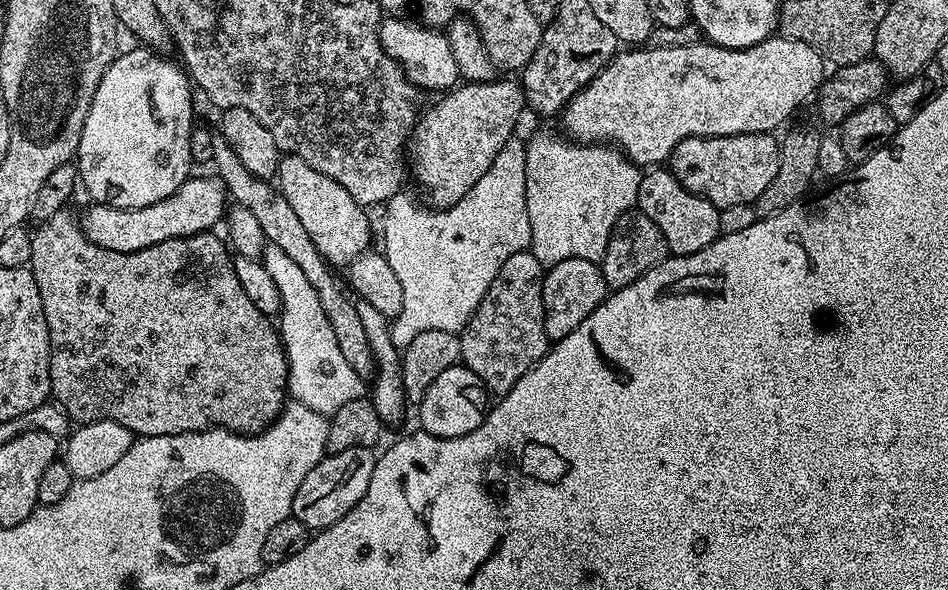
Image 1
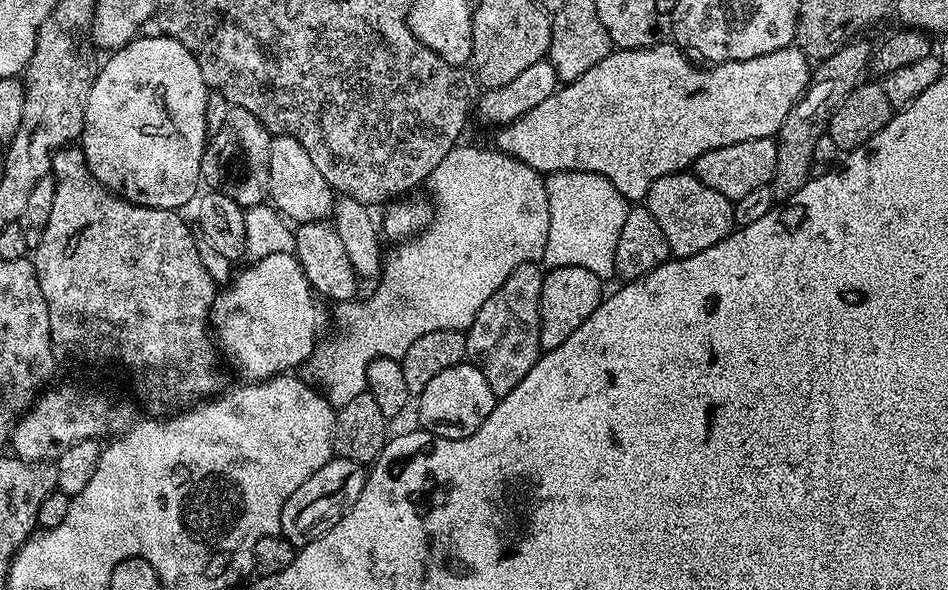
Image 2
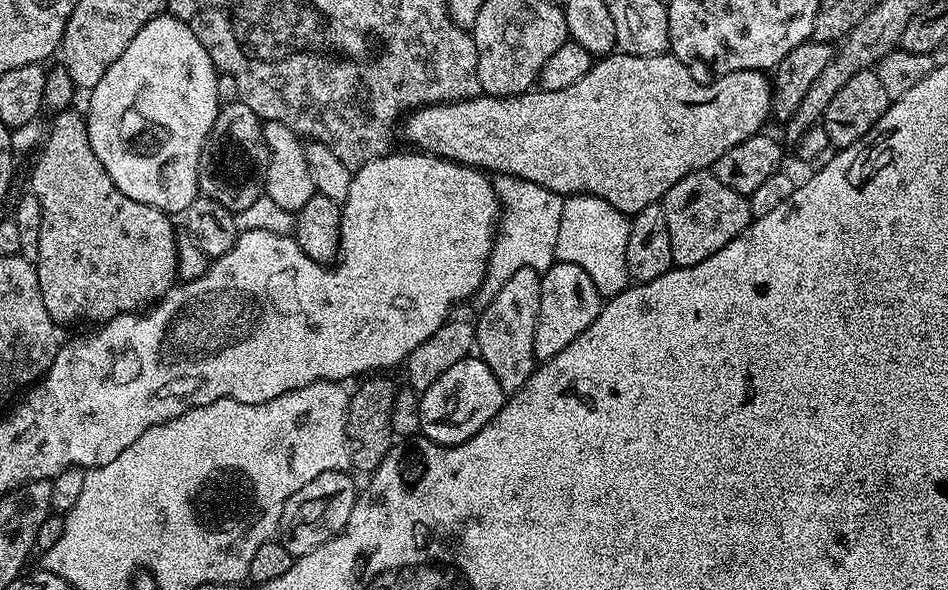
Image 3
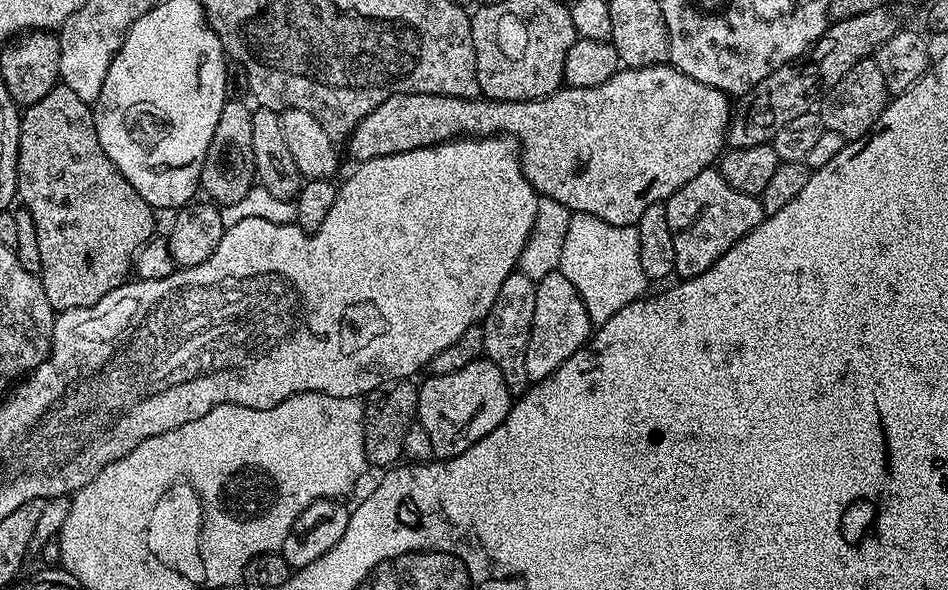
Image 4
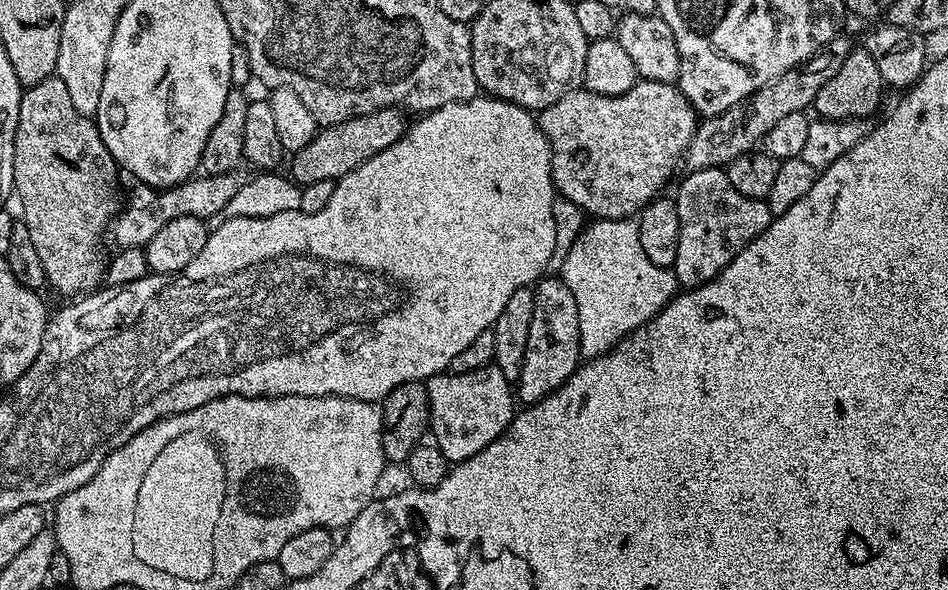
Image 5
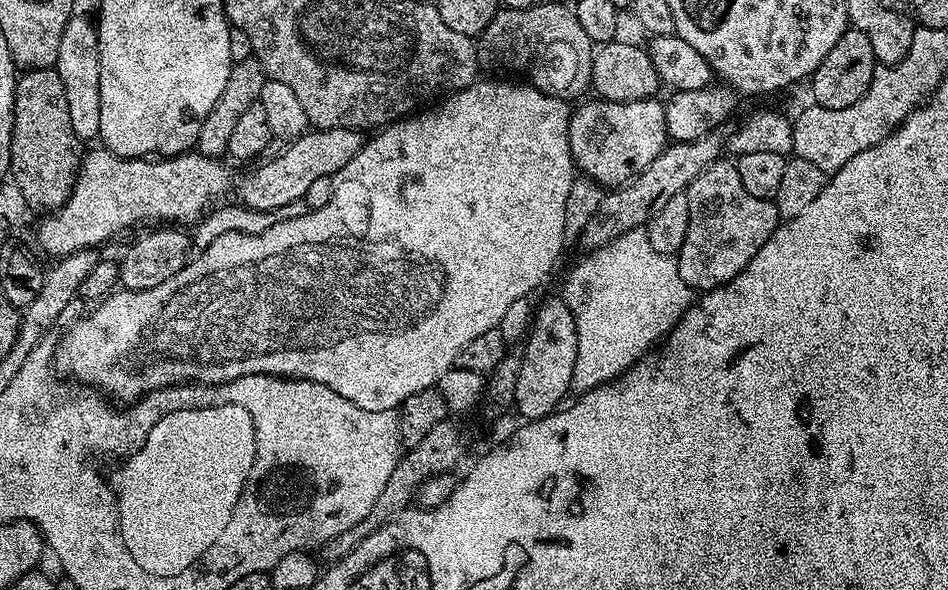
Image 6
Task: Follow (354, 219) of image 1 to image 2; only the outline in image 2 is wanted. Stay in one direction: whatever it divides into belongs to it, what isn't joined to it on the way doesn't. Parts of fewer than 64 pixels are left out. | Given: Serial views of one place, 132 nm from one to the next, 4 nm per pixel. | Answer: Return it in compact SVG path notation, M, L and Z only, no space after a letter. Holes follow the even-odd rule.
M273 135L270 142L270 186L268 194L271 203L289 221L297 225L306 222L327 221L332 215L334 189L318 171L318 166L310 162L310 154L302 150L302 142L292 136Z

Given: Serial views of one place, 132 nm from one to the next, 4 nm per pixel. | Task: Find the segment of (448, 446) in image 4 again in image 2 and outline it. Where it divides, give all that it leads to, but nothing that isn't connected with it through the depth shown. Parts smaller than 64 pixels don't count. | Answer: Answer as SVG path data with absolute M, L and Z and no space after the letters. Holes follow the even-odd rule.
M471 362L458 366L450 366L450 370L442 370L426 385L426 390L418 393L420 400L420 424L425 432L433 432L442 438L466 438L486 422L488 415L494 410L498 397L490 390L490 382L482 374L482 370Z

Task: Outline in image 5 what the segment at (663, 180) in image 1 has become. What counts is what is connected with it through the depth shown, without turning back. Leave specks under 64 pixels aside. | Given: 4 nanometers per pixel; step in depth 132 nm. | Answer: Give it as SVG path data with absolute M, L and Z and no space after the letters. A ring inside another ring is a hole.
M724 168L689 171L687 175L674 193L678 210L678 258L674 271L677 285L684 290L713 280L774 219L767 200L738 194Z

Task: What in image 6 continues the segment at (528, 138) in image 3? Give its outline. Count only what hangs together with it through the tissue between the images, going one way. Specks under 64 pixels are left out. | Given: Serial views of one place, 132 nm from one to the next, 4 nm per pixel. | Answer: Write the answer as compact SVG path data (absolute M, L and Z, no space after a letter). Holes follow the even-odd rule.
M592 98L589 104L575 109L570 118L568 137L570 154L577 169L587 179L596 181L605 189L611 190L627 184L662 150L667 148L670 137L666 130L664 104L659 99L635 100L634 102L614 102ZM322 128L319 130L309 130L303 136L296 137L287 145L285 152L274 162L257 163L253 172L248 172L236 184L236 192L240 195L239 203L245 208L253 208L255 212L273 212L282 206L290 206L290 202L298 202L304 199L306 190L310 190L310 182L318 178L327 176L335 177L336 173L350 162L362 150L366 142L366 136L363 131L354 128Z

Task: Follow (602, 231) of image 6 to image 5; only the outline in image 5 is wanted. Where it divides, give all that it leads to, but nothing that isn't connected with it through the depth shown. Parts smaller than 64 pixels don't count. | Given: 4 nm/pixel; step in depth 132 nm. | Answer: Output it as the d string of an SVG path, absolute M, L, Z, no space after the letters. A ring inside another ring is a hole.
M837 34L809 60L786 70L786 74L774 78L774 82L762 86L762 90L750 94L742 102L730 106L730 110L701 119L696 125L694 138L690 138L690 146L684 152L683 167L693 172L707 168L724 168L743 152L753 151L783 117L799 112L807 113L815 105L818 90L822 90L822 86L826 86L826 82L830 82L830 78L838 74L842 62L846 62L852 51L854 44L844 34Z

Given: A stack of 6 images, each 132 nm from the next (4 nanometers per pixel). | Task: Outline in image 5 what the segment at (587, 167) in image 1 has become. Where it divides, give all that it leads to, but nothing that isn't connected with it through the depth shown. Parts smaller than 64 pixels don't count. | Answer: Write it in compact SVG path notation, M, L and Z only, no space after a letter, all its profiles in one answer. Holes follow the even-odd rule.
M632 218L585 223L559 275L578 302L580 355L584 358L609 352L628 333L657 316L678 292L675 271L650 262L642 250L640 225Z

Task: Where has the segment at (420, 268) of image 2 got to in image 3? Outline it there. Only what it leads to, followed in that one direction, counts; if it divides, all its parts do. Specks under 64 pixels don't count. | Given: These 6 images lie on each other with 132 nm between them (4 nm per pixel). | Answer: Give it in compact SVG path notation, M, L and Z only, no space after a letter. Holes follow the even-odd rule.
M496 176L496 197L502 209L488 259L488 269L484 275L484 285L478 293L481 301L487 302L502 290L506 278L511 278L517 270L533 268L543 273L556 260L558 242L558 222L562 222L562 206L565 197L546 190L534 182L526 182L513 176Z

